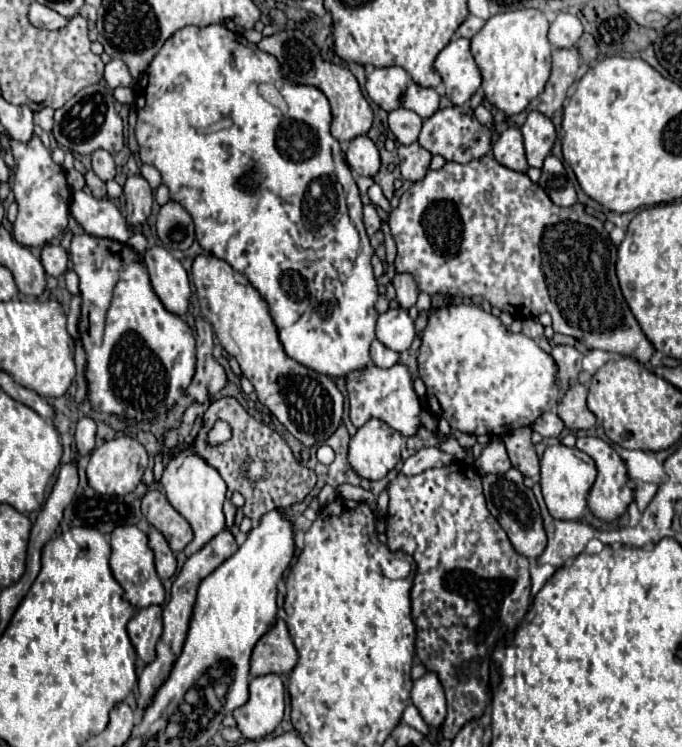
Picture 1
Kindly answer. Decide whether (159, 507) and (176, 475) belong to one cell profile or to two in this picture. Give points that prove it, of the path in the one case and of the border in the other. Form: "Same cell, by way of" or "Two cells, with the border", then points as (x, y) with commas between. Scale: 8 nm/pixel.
Two cells, with the border (162, 489), (166, 493), (168, 502), (172, 504), (192, 527), (194, 539), (184, 548), (184, 551)

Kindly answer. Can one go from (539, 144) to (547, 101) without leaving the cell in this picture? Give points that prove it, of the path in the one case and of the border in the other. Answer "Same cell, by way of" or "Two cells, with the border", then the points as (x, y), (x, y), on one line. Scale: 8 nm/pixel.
Two cells, with the border (520, 127), (524, 125), (528, 114), (533, 111), (541, 112), (546, 118), (554, 119)

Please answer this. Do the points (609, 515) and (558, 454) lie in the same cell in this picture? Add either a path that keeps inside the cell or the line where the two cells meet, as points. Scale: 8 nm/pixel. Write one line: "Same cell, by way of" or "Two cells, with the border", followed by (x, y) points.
Two cells, with the border (576, 447), (585, 452), (585, 454), (588, 454), (594, 460), (597, 468), (594, 485), (590, 488), (587, 495), (587, 508)

